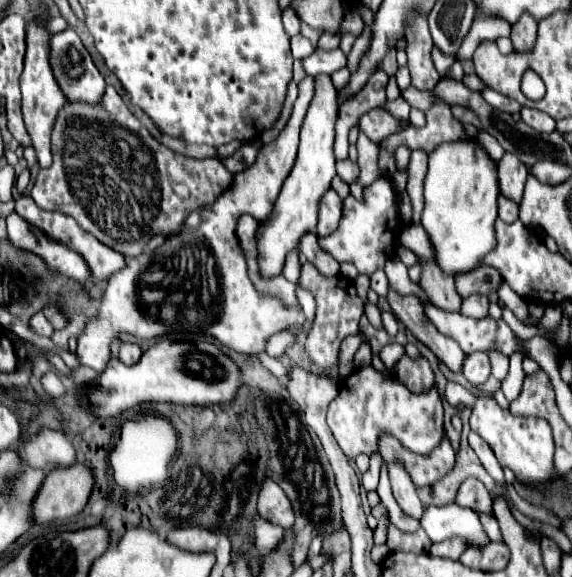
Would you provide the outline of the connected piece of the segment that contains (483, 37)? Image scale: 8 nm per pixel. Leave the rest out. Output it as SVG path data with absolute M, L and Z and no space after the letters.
M477 17L473 21L471 31L463 39L463 45L459 49L459 57L457 59L459 61L471 59L473 51L479 47L479 43L495 41L499 37L509 37L509 31L511 31L511 25L505 23L503 19L497 19L497 17Z

